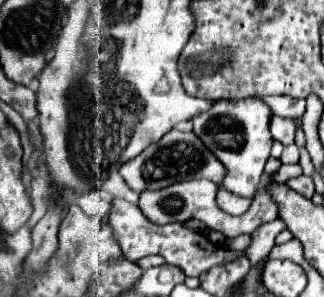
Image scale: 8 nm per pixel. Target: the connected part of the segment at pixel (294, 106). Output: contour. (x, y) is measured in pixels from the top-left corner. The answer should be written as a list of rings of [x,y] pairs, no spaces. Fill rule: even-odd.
[[[268,96],[268,98],[262,98],[262,100],[280,118],[296,120],[296,118],[302,118],[302,114],[306,110],[306,100],[296,100],[296,98],[290,98],[290,96]]]

